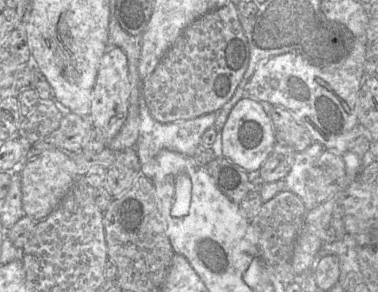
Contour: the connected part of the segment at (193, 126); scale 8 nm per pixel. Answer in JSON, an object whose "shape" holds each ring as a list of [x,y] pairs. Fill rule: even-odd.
{"shape":[[[143,93],[139,100],[139,110],[140,127],[135,150],[139,158],[141,175],[149,180],[152,180],[156,173],[156,157],[160,151],[171,150],[182,155],[193,156],[196,148],[201,144],[202,135],[214,126],[217,117],[217,112],[211,112],[193,119],[161,123],[151,115]]]}

